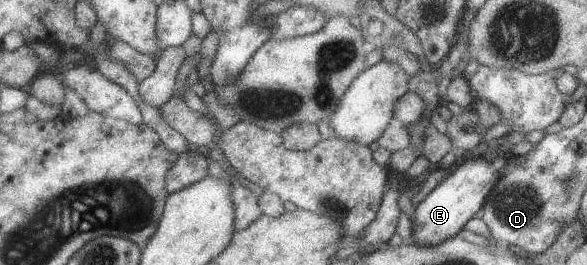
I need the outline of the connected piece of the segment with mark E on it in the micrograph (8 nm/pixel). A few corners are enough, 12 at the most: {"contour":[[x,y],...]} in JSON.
{"contour":[[458,165],[414,206],[412,244],[436,246],[482,208],[498,171]]}

